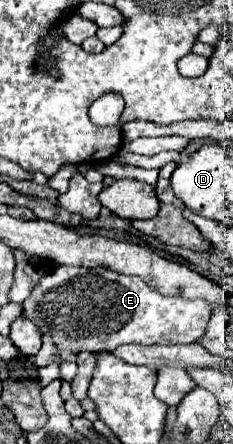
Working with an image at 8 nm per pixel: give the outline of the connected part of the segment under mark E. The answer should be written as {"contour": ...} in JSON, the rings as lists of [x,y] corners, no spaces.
{"contour":[[[59,265],[53,273],[45,275],[41,283],[31,291],[29,299],[23,301],[23,313],[35,321],[41,333],[53,337],[59,349],[69,349],[73,353],[81,351],[113,351],[125,343],[143,343],[143,345],[175,345],[175,343],[193,343],[203,337],[207,323],[211,319],[213,307],[203,299],[185,299],[181,295],[161,295],[153,291],[143,279],[133,275],[119,275],[111,269],[85,269],[85,267],[67,267]]]}

